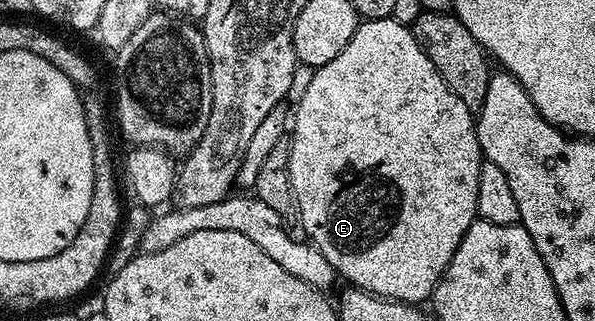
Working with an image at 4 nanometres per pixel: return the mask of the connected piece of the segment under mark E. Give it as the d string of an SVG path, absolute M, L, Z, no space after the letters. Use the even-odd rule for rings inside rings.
M393 17L363 20L358 30L348 39L348 47L332 59L332 63L317 66L311 75L307 91L296 103L292 113L292 132L288 137L290 143L290 182L294 192L297 220L302 220L301 232L332 263L335 274L339 278L347 277L349 284L355 289L363 289L374 293L377 297L389 297L391 301L422 303L429 298L438 286L438 280L448 267L456 247L460 247L460 239L468 231L468 227L478 217L478 180L483 163L482 148L478 146L478 130L475 114L444 83L440 71L428 59L428 55L420 47L413 35L411 26L401 25Z

